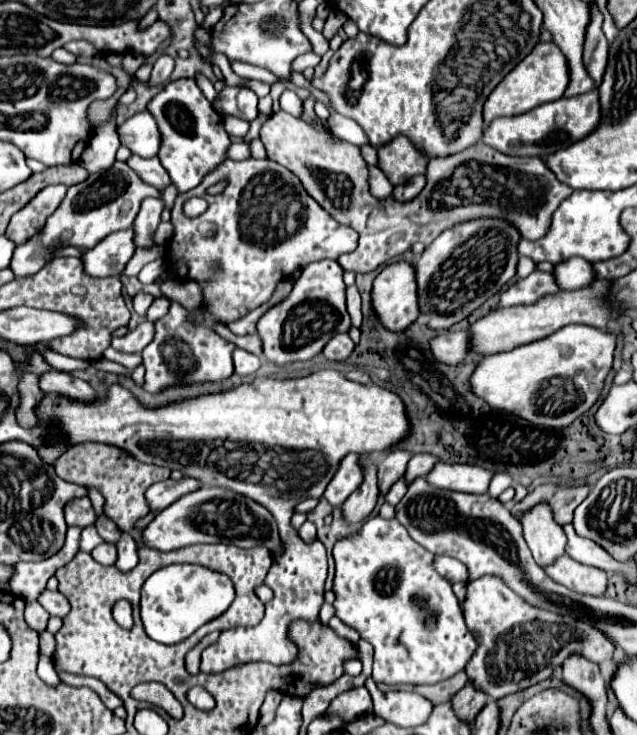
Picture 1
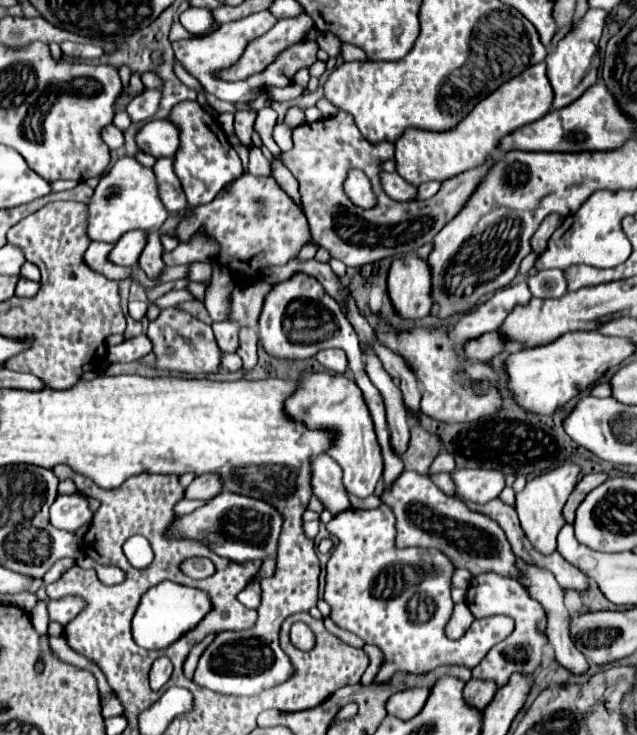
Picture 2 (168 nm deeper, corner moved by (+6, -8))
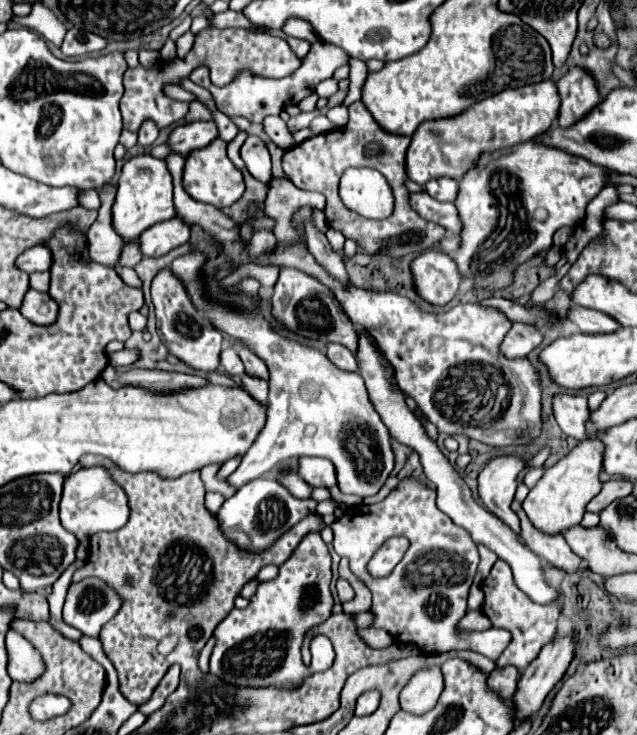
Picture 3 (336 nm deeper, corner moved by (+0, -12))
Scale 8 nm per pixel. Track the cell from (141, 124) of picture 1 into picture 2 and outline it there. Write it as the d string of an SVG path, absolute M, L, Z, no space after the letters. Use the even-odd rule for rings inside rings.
M150 120L138 132L136 142L142 152L148 152L156 158L172 158L180 146L180 128L170 120Z

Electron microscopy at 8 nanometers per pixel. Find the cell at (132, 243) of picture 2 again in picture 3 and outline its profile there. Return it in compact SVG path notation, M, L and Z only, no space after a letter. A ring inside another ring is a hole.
M178 216L172 220L164 220L148 230L144 230L138 238L140 242L140 252L142 256L164 256L166 252L186 244L190 238L190 226L184 224Z

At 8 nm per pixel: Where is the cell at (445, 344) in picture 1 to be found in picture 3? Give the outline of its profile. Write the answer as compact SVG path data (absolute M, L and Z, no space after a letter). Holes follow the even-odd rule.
M514 324L508 336L500 344L500 352L508 356L510 360L514 358L524 358L528 352L532 352L538 344L542 342L542 334L538 328L526 326L526 324Z

